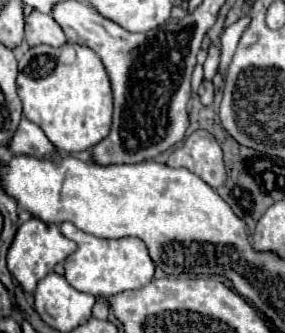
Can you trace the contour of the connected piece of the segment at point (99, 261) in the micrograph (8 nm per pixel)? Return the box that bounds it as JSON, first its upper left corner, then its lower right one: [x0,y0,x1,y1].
[60,222,154,296]

